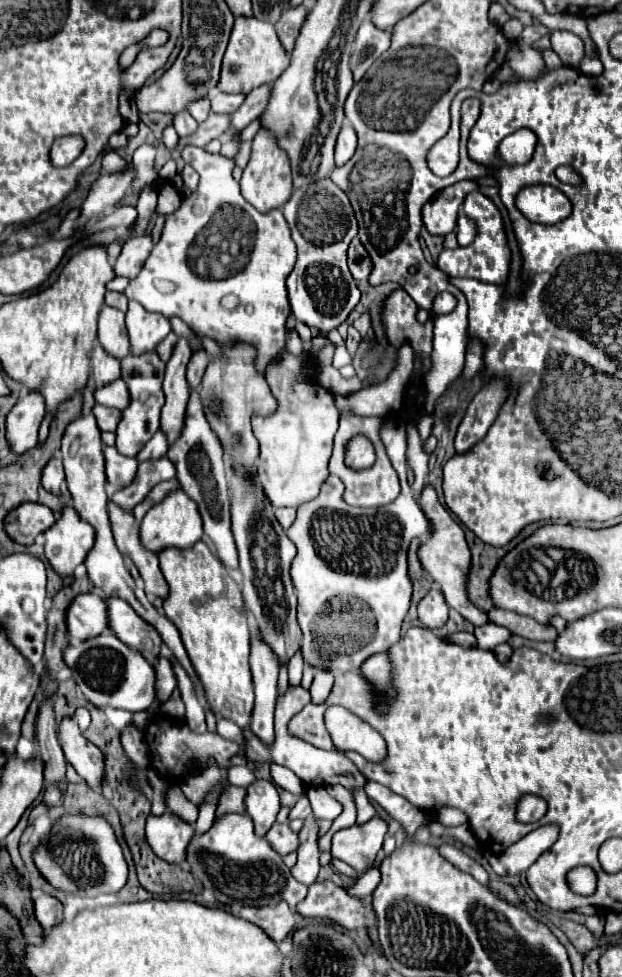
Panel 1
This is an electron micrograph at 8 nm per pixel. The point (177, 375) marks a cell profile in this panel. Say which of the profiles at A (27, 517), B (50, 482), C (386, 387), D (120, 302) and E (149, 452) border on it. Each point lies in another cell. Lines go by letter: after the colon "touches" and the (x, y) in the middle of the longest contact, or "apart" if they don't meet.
A: apart
B: apart
C: apart
D: apart
E: touches (166, 435)

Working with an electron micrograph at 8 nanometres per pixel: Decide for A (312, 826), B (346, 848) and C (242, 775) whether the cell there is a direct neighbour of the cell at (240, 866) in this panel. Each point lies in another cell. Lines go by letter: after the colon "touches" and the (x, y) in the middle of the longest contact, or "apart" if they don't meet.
A: touches (298, 879)
B: apart
C: apart

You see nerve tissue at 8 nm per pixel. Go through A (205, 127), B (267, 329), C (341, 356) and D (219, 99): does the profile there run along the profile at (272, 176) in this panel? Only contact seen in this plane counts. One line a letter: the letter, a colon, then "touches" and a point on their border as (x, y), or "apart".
A: apart
B: touches (252, 204)
C: apart
D: apart

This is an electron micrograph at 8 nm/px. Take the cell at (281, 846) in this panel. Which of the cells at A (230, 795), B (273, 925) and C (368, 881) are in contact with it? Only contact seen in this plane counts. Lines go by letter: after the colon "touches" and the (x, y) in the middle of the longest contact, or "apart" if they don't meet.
A: apart
B: apart
C: apart

